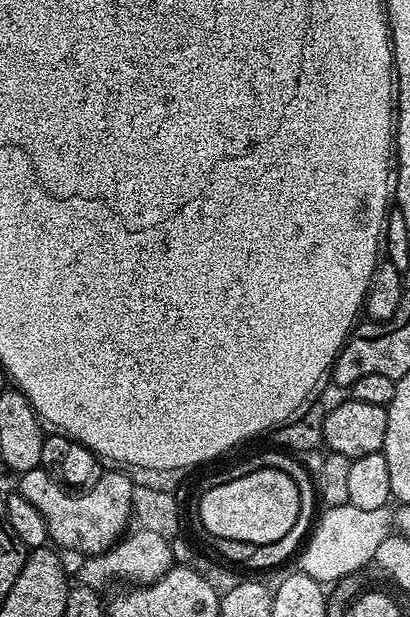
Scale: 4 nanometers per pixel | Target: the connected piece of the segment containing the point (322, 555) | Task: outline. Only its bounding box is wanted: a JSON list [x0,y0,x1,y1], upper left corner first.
[301,503,392,585]

